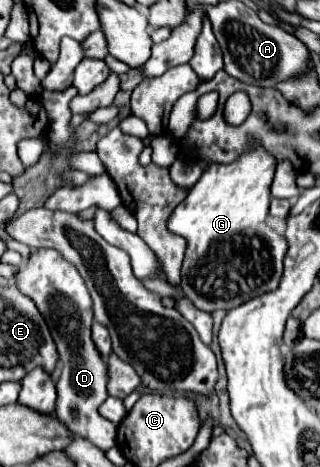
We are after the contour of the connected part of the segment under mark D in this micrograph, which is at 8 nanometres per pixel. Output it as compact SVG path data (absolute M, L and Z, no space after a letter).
M38 249L30 255L28 265L24 265L16 275L16 285L26 293L46 319L54 343L60 355L60 383L58 383L58 403L56 417L68 425L68 429L78 431L80 437L88 439L102 451L116 445L116 425L104 419L98 409L106 401L106 359L98 353L92 341L92 297L76 271L62 255L54 249Z

